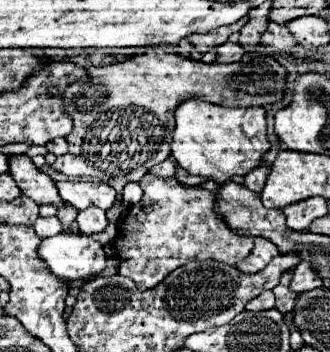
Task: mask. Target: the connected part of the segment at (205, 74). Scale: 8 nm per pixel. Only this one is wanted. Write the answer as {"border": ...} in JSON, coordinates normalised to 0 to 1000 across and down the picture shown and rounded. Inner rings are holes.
{"border":[[[421,153],[397,159],[379,176],[330,182],[330,188],[276,188],[264,199],[270,227],[221,233],[197,250],[191,290],[197,318],[221,341],[221,369],[203,381],[209,432],[179,443],[161,466],[167,483],[209,500],[276,500],[306,506],[330,528],[373,545],[379,523],[421,517],[470,466],[494,460],[518,438],[518,381],[530,364],[524,318],[567,278],[627,284],[639,295],[670,301],[815,301],[845,290],[864,267],[864,193],[833,170],[797,182],[615,182],[536,153]]]}

